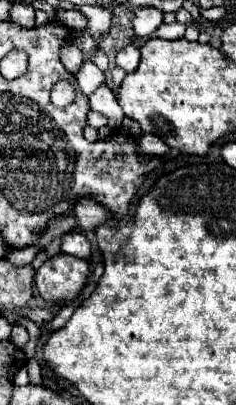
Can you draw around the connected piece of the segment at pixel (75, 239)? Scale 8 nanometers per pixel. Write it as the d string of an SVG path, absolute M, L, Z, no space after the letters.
M80 231L66 233L62 235L62 253L78 257L78 259L90 259L90 243Z

